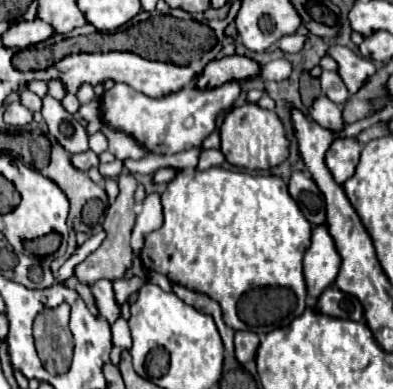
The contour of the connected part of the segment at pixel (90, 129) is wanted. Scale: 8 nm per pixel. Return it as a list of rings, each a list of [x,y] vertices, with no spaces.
[[[95,97],[91,103],[87,103],[87,105],[81,105],[81,109],[79,109],[79,115],[87,121],[87,133],[89,135],[93,135],[93,133],[97,133],[99,129],[101,129],[101,101],[99,101],[99,97]]]

